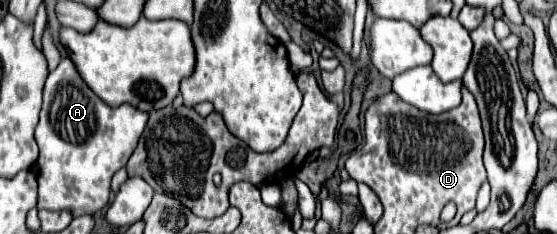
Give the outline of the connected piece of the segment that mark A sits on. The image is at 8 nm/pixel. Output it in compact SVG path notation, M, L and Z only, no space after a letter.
M62 58L58 68L46 78L44 104L36 126L36 142L40 146L36 208L68 210L74 218L84 214L94 216L102 210L110 198L110 178L126 166L144 126L144 112L128 104L110 108L82 84L82 78L74 72L74 64Z

